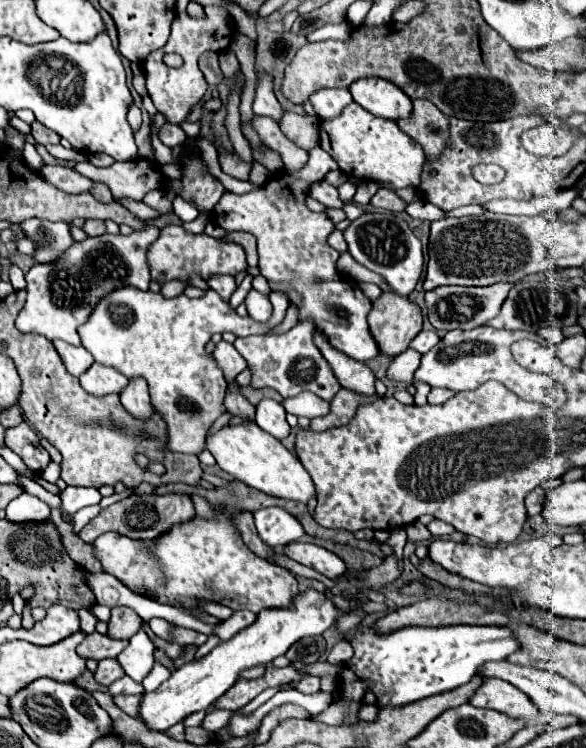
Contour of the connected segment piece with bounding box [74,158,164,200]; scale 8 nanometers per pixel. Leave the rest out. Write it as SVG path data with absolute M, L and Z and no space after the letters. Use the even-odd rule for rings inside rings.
M136 158L130 162L114 162L108 168L96 168L90 162L82 162L74 166L82 176L106 184L114 198L134 198L142 200L146 192L164 186L164 176L154 162Z

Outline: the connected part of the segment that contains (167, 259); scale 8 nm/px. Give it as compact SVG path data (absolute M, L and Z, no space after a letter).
M164 226L160 230L158 240L150 244L146 256L148 256L152 282L158 282L160 286L164 282L172 282L172 280L190 284L192 274L198 274L204 280L208 280L212 276L220 276L220 274L236 276L238 272L244 272L248 268L246 252L240 244L224 242L224 240L212 238L208 234L190 234L182 226Z

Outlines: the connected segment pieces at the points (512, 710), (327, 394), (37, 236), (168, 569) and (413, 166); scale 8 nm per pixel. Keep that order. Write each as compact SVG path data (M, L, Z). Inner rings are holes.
M488 678L470 698L470 704L478 708L492 708L512 718L530 720L536 716L536 708L530 704L530 698L522 690L498 678Z
M302 320L292 330L280 336L264 334L264 336L236 338L236 350L244 356L244 360L248 362L248 368L252 370L252 386L254 388L270 386L276 392L280 392L282 398L296 396L308 390L324 400L332 400L336 392L342 390L342 386L338 384L338 378L334 376L326 358L320 354L320 350L312 342L314 330L316 328L312 320Z
M30 218L22 222L22 230L30 240L36 242L36 262L52 262L56 260L70 244L74 242L70 232L68 232L66 222L48 222L48 220L38 220Z
M218 512L218 520L202 520L196 516L190 522L176 524L152 548L142 544L142 540L133 540L112 531L100 535L94 542L94 546L96 546L96 556L100 558L104 566L104 572L116 576L130 590L140 590L140 588L154 590L158 596L158 602L162 604L172 604L180 600L180 596L184 596L180 592L186 592L186 606L190 608L196 608L196 600L204 598L204 600L214 600L224 606L230 606L232 610L250 610L258 614L264 608L288 606L292 594L298 592L298 582L294 574L250 552L248 546L242 542L240 532L234 528L230 514L222 514L222 512Z
M352 102L334 120L320 122L320 146L336 160L342 172L358 180L386 182L392 188L418 188L422 178L424 152L416 140L410 140L396 122L378 118Z

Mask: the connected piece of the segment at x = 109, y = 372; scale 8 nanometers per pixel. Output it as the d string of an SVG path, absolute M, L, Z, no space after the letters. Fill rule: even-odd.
M92 364L92 368L80 376L80 384L92 396L108 396L108 394L120 394L122 388L126 388L128 378L114 368Z

